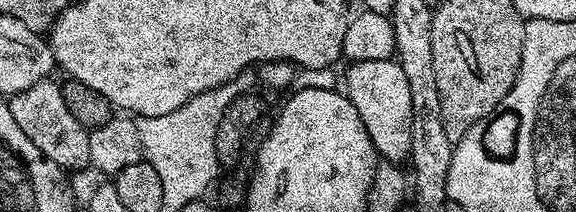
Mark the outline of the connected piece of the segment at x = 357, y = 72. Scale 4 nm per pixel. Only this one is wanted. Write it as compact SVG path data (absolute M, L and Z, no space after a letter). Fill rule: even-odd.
M385 58L355 62L349 69L344 93L356 112L360 112L360 120L364 120L364 128L379 159L395 164L405 163L412 144L412 95L404 68L400 68L397 60Z

